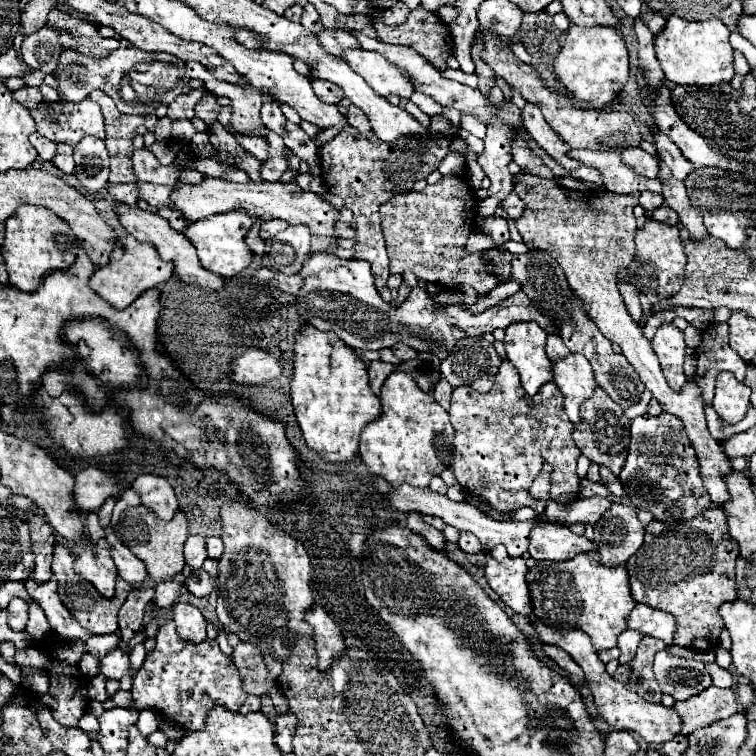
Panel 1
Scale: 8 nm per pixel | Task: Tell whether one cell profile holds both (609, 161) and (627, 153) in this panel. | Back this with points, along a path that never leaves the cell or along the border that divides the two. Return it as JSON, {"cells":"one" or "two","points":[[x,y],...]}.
{"cells":"two","points":[[621,153],[623,163],[626,163],[628,164],[628,166],[634,168],[634,170],[638,172],[639,175],[645,176],[646,178],[658,177]]}

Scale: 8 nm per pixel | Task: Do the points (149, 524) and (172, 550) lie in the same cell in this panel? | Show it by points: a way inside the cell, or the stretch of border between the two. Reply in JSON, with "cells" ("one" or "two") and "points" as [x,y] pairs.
{"cells":"one","points":[[156,544]]}

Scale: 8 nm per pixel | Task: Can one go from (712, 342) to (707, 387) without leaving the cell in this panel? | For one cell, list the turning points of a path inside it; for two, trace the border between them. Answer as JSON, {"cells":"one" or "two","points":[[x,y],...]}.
{"cells":"one","points":[[712,364]]}

